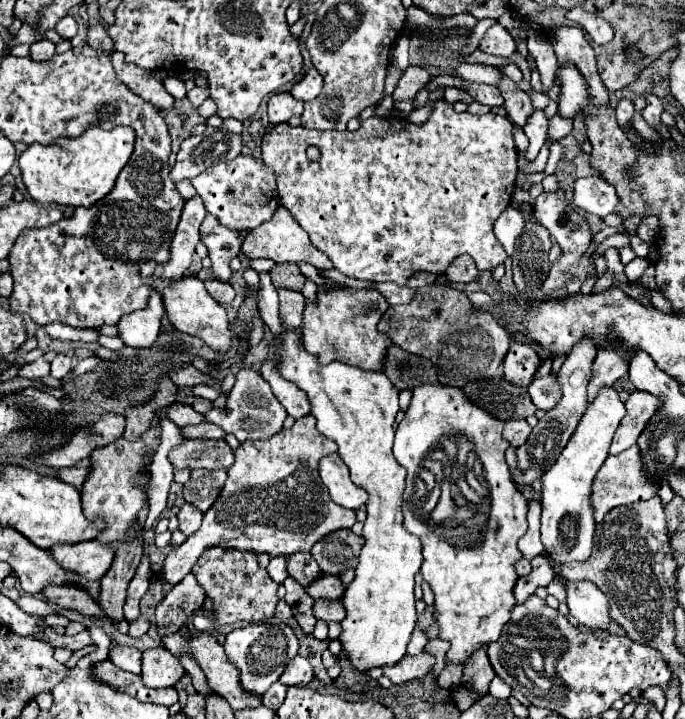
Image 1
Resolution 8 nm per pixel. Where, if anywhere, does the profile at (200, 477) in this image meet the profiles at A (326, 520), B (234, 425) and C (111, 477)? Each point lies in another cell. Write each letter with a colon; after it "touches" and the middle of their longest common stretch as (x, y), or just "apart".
A: touches (219, 493)
B: apart
C: apart

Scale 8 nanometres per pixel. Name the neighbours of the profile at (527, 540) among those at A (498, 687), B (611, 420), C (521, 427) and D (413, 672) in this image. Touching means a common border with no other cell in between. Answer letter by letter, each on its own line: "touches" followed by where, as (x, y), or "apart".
A: apart
B: touches (540, 528)
C: apart
D: apart

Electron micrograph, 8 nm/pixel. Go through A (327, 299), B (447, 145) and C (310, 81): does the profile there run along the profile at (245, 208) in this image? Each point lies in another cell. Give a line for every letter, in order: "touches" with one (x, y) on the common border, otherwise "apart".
A: apart
B: touches (275, 177)
C: apart

